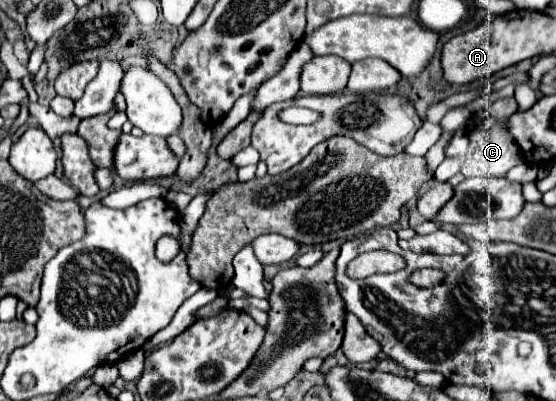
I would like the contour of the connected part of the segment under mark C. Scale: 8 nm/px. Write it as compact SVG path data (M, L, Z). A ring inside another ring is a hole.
M495 124L489 132L471 130L469 138L471 150L463 166L463 176L505 176L525 160L523 150L501 124Z

